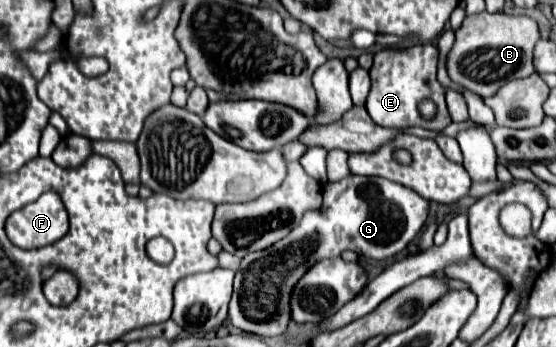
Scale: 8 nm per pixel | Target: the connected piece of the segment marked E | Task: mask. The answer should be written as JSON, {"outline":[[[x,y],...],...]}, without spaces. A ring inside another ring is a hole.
{"outline":[[[415,44],[405,50],[397,48],[383,48],[375,54],[371,74],[371,92],[367,96],[367,112],[371,114],[373,122],[379,126],[406,128],[418,126],[424,129],[441,132],[451,124],[447,104],[445,104],[445,88],[437,80],[437,58],[439,52],[433,44]],[[423,98],[435,100],[439,112],[432,120],[423,119],[419,116],[417,104]]]}

